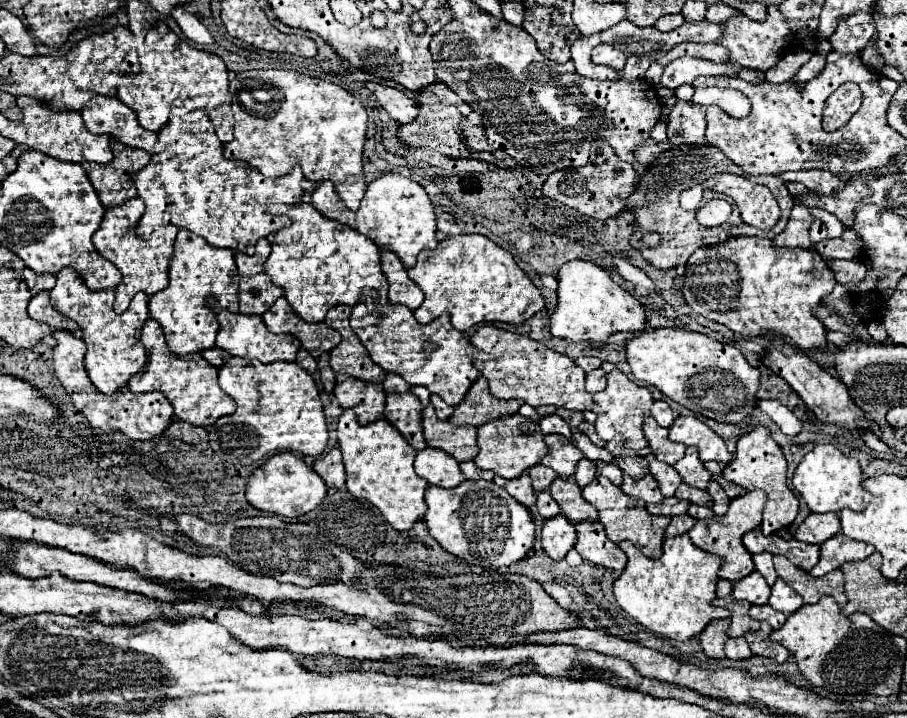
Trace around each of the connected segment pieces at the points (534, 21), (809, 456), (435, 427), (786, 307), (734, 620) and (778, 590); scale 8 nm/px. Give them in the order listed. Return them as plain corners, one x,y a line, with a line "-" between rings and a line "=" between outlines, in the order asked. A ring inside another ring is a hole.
527,6
523,28
535,38
545,58
567,62
571,54
571,44
581,36
577,26
571,24
569,16
563,16
563,22
559,24
559,20
549,20
547,16
533,16
531,10
539,10
539,6
=
817,444
811,452
807,452
799,462
791,482
811,512
839,512
841,508
861,512
871,500
871,494
861,488
861,468
857,458
843,454
833,444
=
433,404
423,410
423,434
427,446
451,454
457,462
473,460
477,456
477,428
453,426
447,420
439,420
=
735,236
727,238
715,246
697,248
685,266
683,296
687,304
701,316
741,334
741,336
759,336
761,332
777,332
783,338
791,338
801,350
825,350
827,348
827,330
821,326
821,320
815,318
813,308
821,304
821,298
835,288
835,276
829,270
827,262
815,250
803,248
775,248
769,240
757,236
=
746,600
733,601
734,608
733,611
731,611
731,626
729,626
729,630
727,630
729,638
737,638
737,636
743,636
747,630
757,630
757,628
759,628
759,622
753,622
753,620
749,618
748,612
750,607
747,608
747,606
744,606
743,611
741,611
741,603
747,605
=
777,578
777,582
771,586
769,606
773,606
775,610
781,610
783,614
793,614
803,606
803,600
791,586
787,586
781,578

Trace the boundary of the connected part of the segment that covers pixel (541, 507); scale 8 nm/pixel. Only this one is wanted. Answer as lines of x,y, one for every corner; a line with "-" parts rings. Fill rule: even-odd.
547,490
537,492
537,510
539,510
539,514
541,514
545,520
559,514
559,506
557,506
557,502
551,498
551,494
549,494

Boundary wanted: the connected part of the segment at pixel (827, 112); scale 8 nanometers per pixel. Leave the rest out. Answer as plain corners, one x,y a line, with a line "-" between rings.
845,82
837,92
833,92
827,98
825,110
823,110
823,128
825,130
837,130
841,128
851,114
855,114
861,106
861,90
853,82

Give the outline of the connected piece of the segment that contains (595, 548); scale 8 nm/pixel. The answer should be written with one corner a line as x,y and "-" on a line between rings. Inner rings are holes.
599,520
579,522
579,524
575,524
575,530
577,530
575,550
583,556
583,560
587,560
595,566
617,570
617,572
621,572
625,568
625,564
627,564
625,552
619,550
619,546
607,538
603,524

